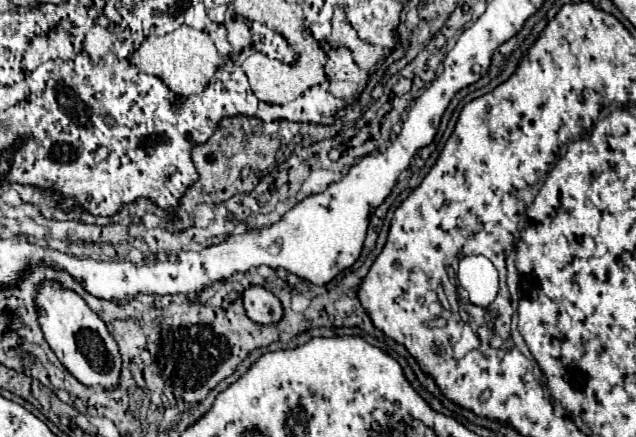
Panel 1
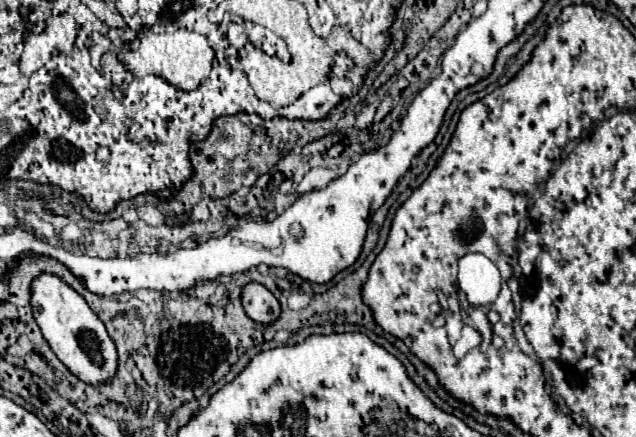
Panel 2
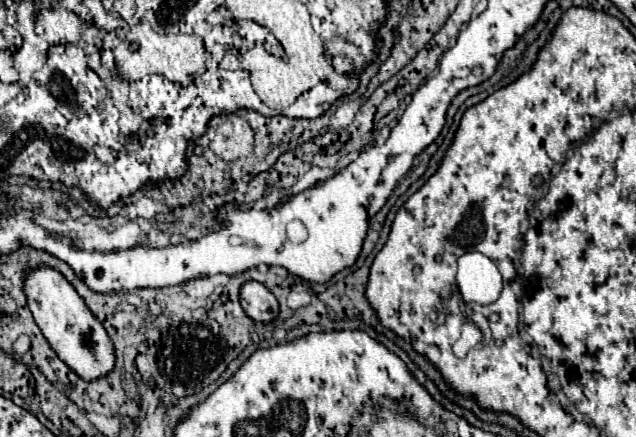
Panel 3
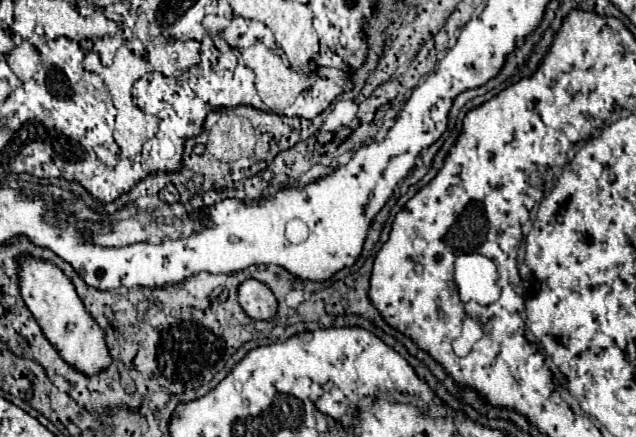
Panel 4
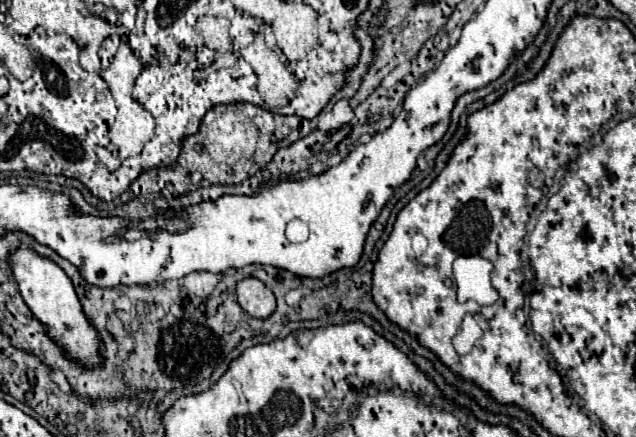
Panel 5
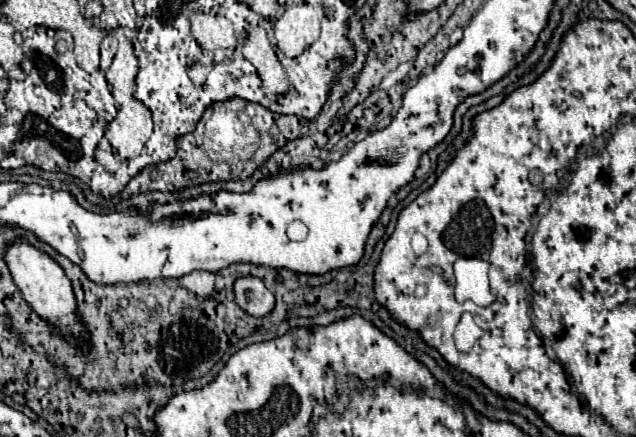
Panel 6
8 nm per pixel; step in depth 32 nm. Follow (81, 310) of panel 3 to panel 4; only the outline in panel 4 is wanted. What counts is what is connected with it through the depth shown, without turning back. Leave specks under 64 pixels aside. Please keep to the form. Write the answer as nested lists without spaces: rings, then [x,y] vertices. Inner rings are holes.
[[[26,258],[20,268],[20,290],[44,336],[48,336],[50,344],[60,352],[60,358],[64,362],[72,364],[80,374],[88,378],[96,376],[96,372],[104,372],[104,368],[110,368],[112,356],[106,342],[106,334],[92,318],[92,314],[84,308],[82,300],[76,296],[72,282],[64,276],[60,268],[50,262]]]

